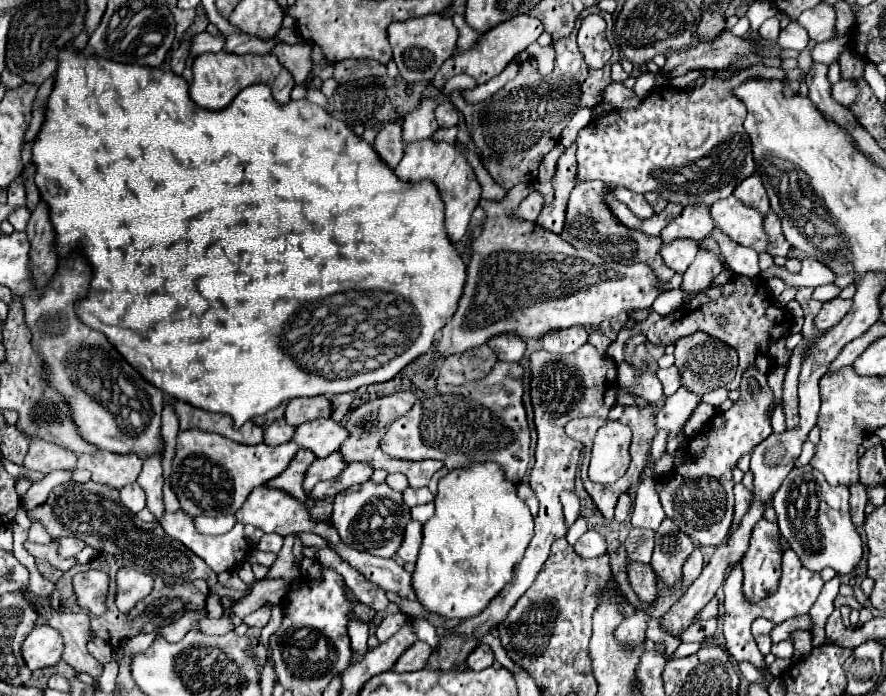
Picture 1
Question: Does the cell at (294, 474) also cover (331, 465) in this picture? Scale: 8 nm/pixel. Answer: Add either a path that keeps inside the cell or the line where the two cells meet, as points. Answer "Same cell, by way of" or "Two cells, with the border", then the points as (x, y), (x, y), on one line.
Two cells, with the border (307, 495), (304, 492), (302, 482), (310, 464), (313, 464), (314, 460), (317, 459)

